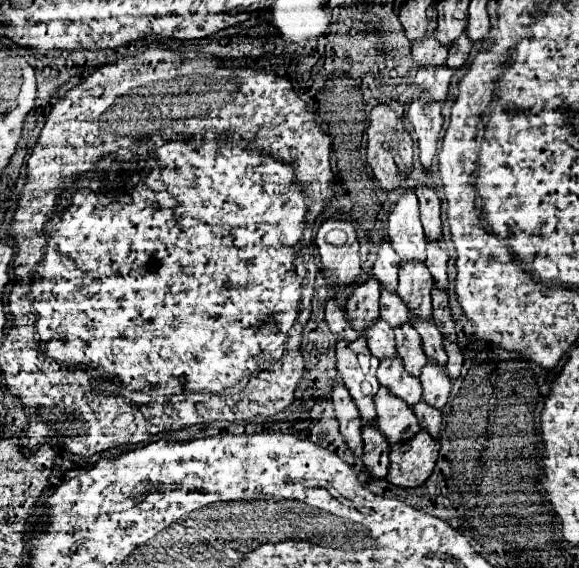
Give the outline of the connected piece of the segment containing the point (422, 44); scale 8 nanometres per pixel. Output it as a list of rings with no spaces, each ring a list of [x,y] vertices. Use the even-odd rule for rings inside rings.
[[[432,33],[430,37],[422,37],[412,43],[412,57],[416,65],[432,65],[432,63],[444,65],[448,57],[448,49],[450,45],[440,43],[436,39],[436,33]]]

